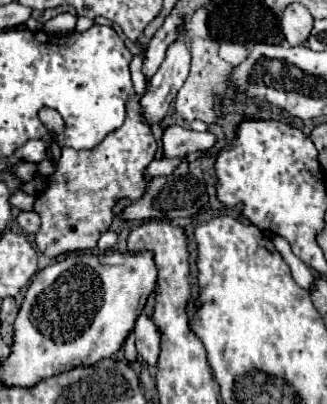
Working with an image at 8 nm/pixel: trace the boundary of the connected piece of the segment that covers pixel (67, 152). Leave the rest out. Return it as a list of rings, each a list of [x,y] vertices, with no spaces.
[[[140,96],[128,102],[128,120],[114,134],[108,134],[94,150],[62,148],[62,156],[56,162],[56,172],[48,178],[48,188],[36,198],[34,212],[40,214],[42,226],[36,234],[38,250],[56,258],[66,252],[92,250],[102,232],[112,224],[112,206],[120,198],[138,200],[146,190],[144,168],[154,160],[158,150],[152,136],[152,128],[142,122]]]

